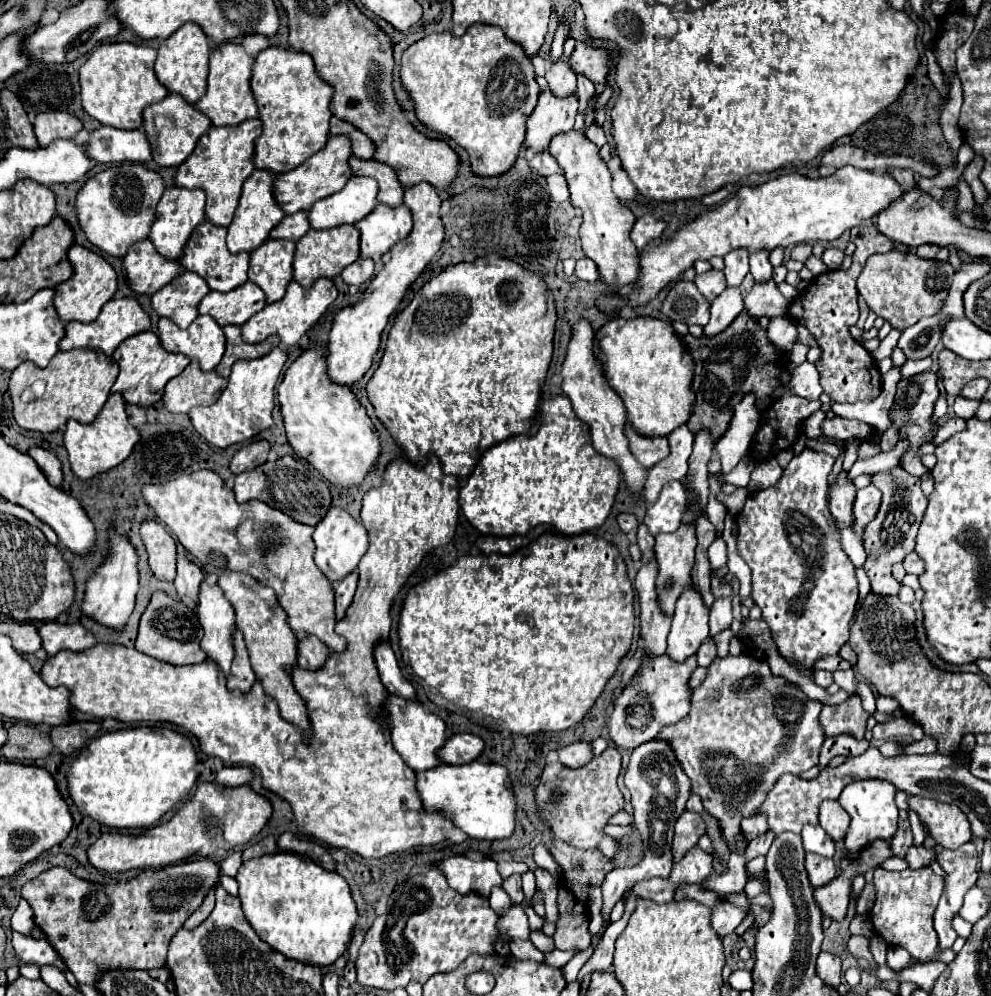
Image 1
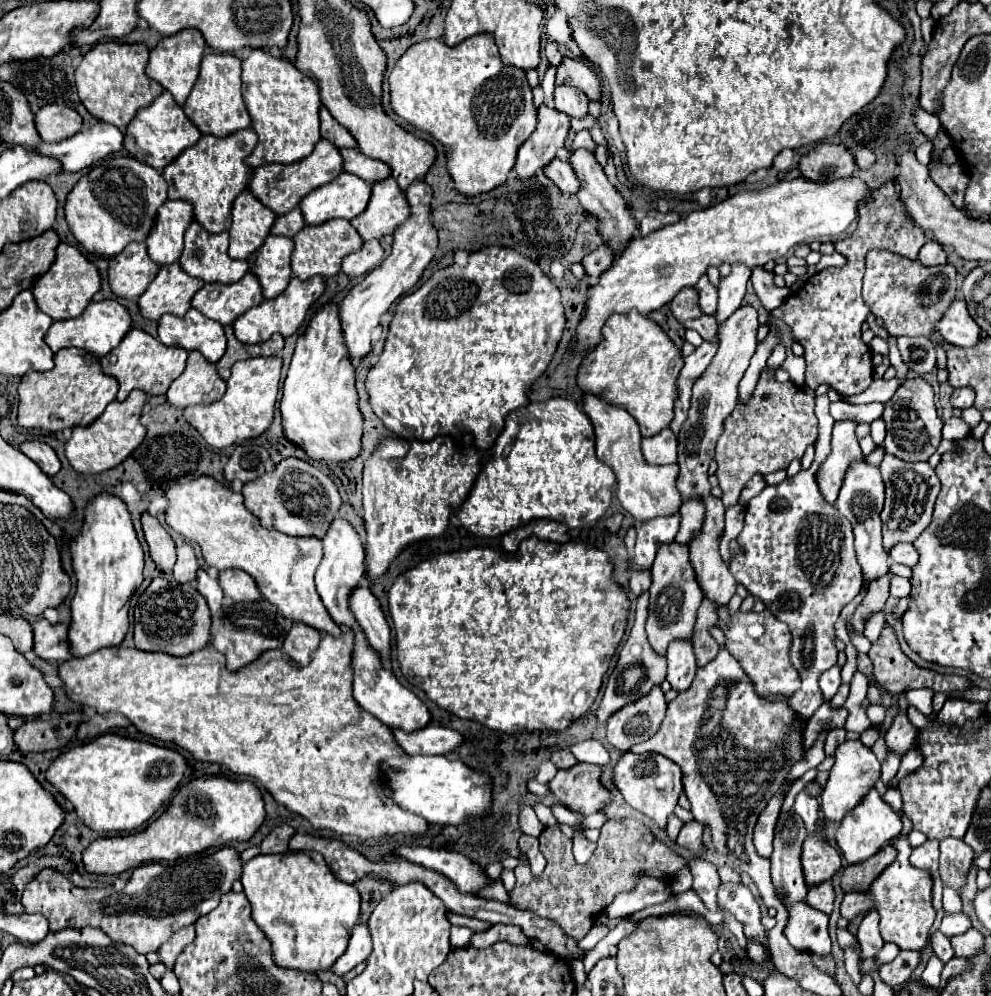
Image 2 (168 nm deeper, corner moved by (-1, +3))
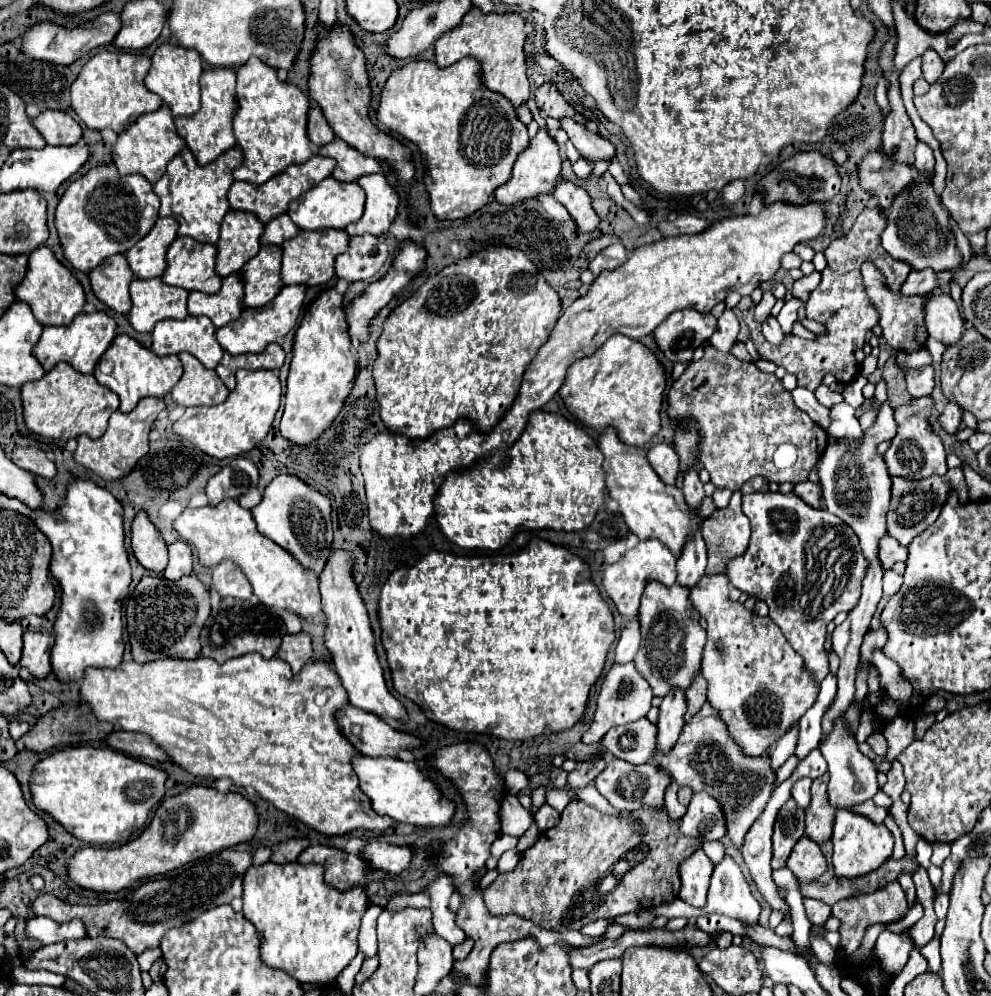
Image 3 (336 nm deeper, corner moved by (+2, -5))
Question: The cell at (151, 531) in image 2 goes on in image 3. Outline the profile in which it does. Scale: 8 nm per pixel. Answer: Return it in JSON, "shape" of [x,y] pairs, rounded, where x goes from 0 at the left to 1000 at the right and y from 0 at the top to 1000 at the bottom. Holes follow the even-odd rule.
{"shape":[[[144,512],[134,520],[132,526],[132,552],[144,570],[158,576],[166,572],[169,546]]]}

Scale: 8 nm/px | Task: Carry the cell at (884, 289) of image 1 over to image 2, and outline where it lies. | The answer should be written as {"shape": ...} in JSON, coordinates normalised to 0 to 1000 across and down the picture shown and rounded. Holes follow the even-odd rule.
{"shape":[[[878,251],[874,255],[874,275],[870,299],[900,337],[936,337],[965,299],[965,269],[959,265],[930,267],[926,261],[896,253]]]}

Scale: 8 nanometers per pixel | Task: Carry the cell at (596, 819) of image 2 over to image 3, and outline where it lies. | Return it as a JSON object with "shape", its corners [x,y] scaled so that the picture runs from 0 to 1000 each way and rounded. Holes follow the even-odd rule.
{"shape":[[[548,809],[544,815],[542,815],[542,827],[544,827],[544,833],[546,835],[552,835],[554,831],[562,829],[564,825],[564,815],[558,813],[556,809]]]}

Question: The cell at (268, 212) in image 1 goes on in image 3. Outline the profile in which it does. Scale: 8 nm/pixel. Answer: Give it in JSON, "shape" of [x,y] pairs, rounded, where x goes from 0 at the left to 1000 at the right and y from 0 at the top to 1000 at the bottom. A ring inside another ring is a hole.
{"shape":[[[231,211],[223,225],[223,237],[217,245],[217,273],[231,277],[247,263],[251,263],[261,251],[261,237],[265,235],[267,225],[261,223],[251,213]]]}

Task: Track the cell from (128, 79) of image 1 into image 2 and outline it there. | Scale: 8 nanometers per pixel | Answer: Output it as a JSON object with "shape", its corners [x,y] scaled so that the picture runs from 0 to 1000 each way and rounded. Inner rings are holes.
{"shape":[[[121,42],[97,44],[89,54],[85,54],[85,60],[77,68],[77,90],[81,102],[95,118],[115,124],[121,131],[127,129],[137,116],[137,112],[149,106],[165,90],[159,82],[153,82],[147,76],[145,72],[147,64],[149,48],[145,44],[121,44]]]}

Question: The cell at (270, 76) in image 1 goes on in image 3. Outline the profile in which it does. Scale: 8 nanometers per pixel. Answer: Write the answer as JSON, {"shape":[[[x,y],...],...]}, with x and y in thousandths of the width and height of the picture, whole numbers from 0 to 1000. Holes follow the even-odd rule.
{"shape":[[[253,56],[241,70],[239,114],[235,118],[235,137],[245,151],[245,165],[235,171],[237,181],[265,185],[290,167],[308,163],[316,157],[310,139],[310,96],[296,84],[284,82],[277,68]]]}

